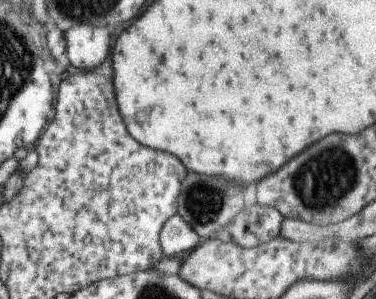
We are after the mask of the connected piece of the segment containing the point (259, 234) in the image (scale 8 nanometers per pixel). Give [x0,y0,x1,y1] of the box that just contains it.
[223,203,283,248]

